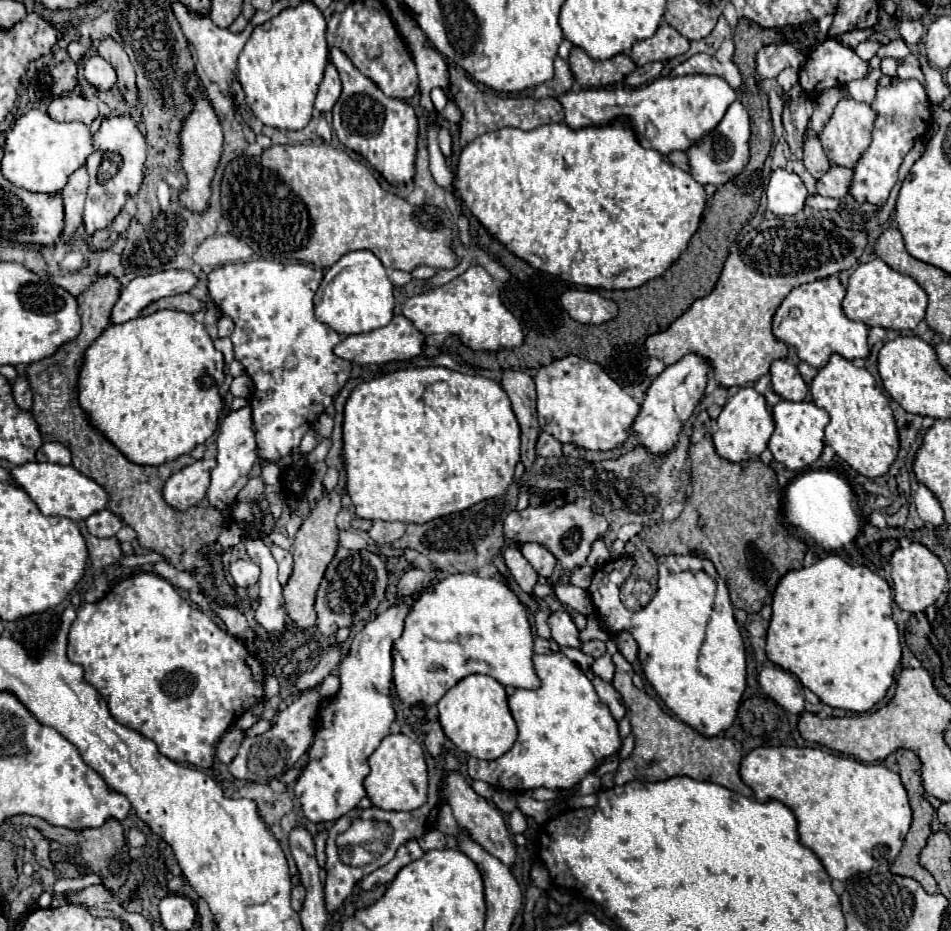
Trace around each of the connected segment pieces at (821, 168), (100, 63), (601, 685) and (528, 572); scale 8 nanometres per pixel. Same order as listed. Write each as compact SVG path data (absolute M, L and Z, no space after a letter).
M806 136L806 142L804 142L804 166L806 170L816 178L820 180L826 170L830 168L830 162L822 150L822 144L818 140L818 136Z
M92 56L92 58L86 60L84 76L98 90L112 90L116 86L116 82L118 82L116 70L110 66L110 62L106 62L100 56Z
M594 678L592 684L594 684L594 688L596 688L600 700L610 708L612 716L616 718L616 722L620 722L620 720L624 718L624 714L626 714L626 708L624 708L622 696L614 690L614 686L612 686L610 682L604 682L604 680L600 680L600 678Z
M506 546L502 554L504 554L504 560L506 560L506 566L508 566L510 574L514 576L514 580L518 582L518 586L522 588L522 592L526 592L526 594L532 596L532 590L534 590L534 586L536 586L538 574L536 574L534 568L530 566L530 562L522 556L520 548L516 548L516 546Z

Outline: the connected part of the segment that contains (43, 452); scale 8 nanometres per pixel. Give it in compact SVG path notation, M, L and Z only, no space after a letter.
M44 442L36 452L38 462L54 462L54 464L70 464L70 450L60 442Z

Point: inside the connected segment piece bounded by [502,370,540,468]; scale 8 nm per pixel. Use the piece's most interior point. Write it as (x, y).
(520, 388)

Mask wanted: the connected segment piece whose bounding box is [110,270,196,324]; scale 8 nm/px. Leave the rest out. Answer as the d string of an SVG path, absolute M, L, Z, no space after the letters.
M166 270L148 276L138 276L120 290L120 298L112 308L110 322L124 324L128 320L134 320L140 316L142 308L146 308L150 302L164 296L188 292L194 286L196 276L186 270Z

